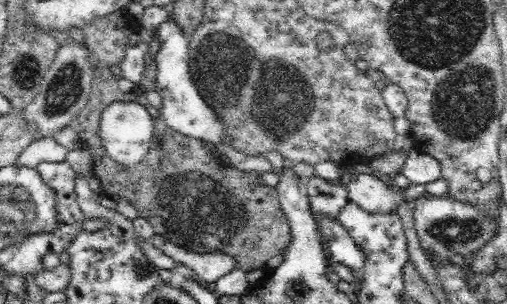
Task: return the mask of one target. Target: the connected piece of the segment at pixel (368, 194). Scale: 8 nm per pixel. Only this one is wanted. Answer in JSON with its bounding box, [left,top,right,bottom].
[347,173,425,213]

